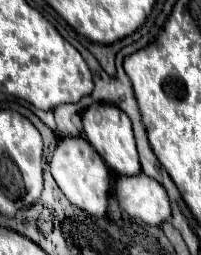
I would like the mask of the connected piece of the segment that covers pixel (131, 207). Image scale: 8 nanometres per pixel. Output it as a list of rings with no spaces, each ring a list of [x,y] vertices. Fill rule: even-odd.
[[[146,174],[120,176],[114,188],[122,210],[126,210],[130,216],[150,226],[170,220],[172,210],[168,194],[160,182],[154,182],[154,178],[146,178]]]

